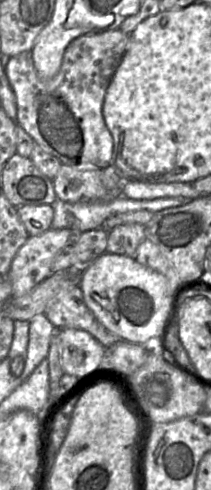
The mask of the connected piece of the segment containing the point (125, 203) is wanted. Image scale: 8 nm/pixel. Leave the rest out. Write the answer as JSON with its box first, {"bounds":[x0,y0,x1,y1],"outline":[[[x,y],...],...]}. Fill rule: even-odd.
{"bounds":[52,195,193,234],"outline":[[[122,195],[111,201],[68,203],[56,199],[52,204],[54,217],[52,229],[70,229],[75,234],[101,228],[111,216],[147,210],[156,213],[168,208],[187,204],[193,199],[185,197],[157,198],[153,200],[133,200]]]}

